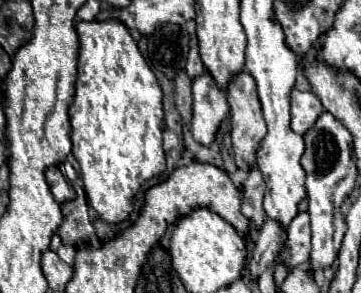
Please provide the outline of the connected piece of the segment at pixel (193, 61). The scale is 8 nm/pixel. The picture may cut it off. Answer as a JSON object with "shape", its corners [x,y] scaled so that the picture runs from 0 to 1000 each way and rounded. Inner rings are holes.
{"shape":[[[540,130],[524,143],[524,191],[518,191],[518,225],[512,225],[512,239],[518,239],[518,253],[524,253],[529,266],[546,259],[546,246],[562,246],[562,239],[568,239],[562,212],[557,212],[557,191],[551,191],[551,150],[546,150]]]}

